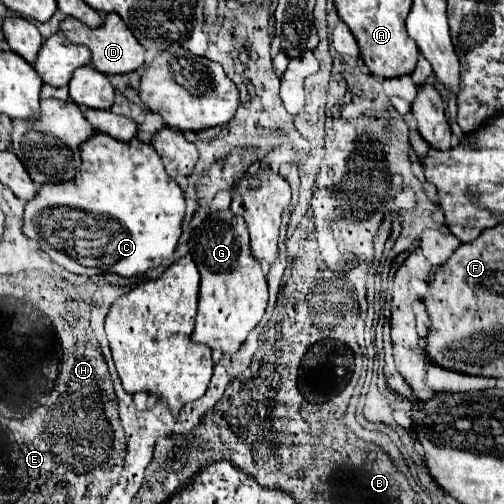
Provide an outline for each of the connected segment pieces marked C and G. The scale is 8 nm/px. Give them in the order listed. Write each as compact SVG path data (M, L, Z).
M93 133L79 145L79 153L81 169L75 173L73 181L39 185L37 195L25 203L21 223L23 235L39 241L41 249L51 257L51 261L67 269L73 265L73 259L77 259L81 265L99 267L103 273L133 277L157 267L163 257L171 257L181 235L185 199L179 185L165 173L161 157L155 153L155 149L137 139L123 143L107 133Z
M213 211L195 227L189 247L201 273L193 341L223 353L235 353L245 337L257 327L267 307L267 279L249 249L247 225L243 217L237 217L231 211Z

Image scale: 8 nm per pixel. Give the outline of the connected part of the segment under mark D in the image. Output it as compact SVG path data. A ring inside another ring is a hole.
M107 13L103 17L103 25L97 29L87 27L85 23L73 19L73 17L65 17L61 21L61 33L73 41L73 43L83 43L91 49L91 65L105 73L105 75L117 75L117 73L131 73L139 67L145 65L145 49L143 45L133 37L133 33L129 33L127 25L121 21L121 17L117 17L117 13Z

